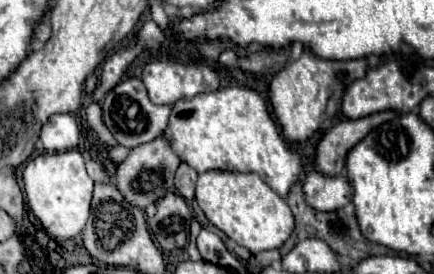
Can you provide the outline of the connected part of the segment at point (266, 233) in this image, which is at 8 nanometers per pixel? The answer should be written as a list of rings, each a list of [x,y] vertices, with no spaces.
[[[208,170],[198,174],[196,202],[218,230],[250,252],[280,248],[294,232],[294,216],[286,200],[280,198],[258,174],[222,170]]]

